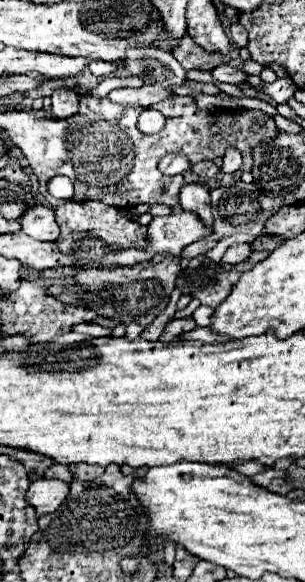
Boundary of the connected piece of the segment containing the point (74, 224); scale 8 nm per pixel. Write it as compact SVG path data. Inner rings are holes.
M66 202L60 208L56 208L56 222L62 230L60 240L58 240L58 248L60 252L68 254L74 250L74 246L86 236L92 234L94 238L102 240L106 244L106 248L110 250L120 250L120 248L146 248L146 234L148 228L132 222L128 216L120 214L116 206L106 206L100 202L88 202L88 204L74 204L74 202Z

